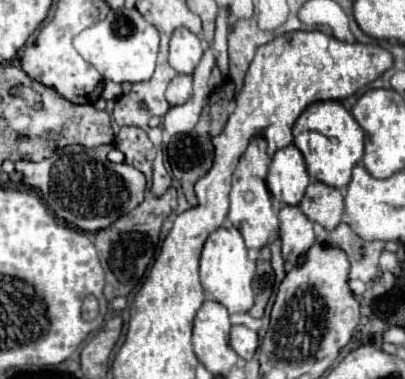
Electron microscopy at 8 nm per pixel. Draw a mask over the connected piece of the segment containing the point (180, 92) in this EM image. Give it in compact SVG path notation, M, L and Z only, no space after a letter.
M175 75L165 91L169 105L183 105L193 93L193 77L191 75Z

